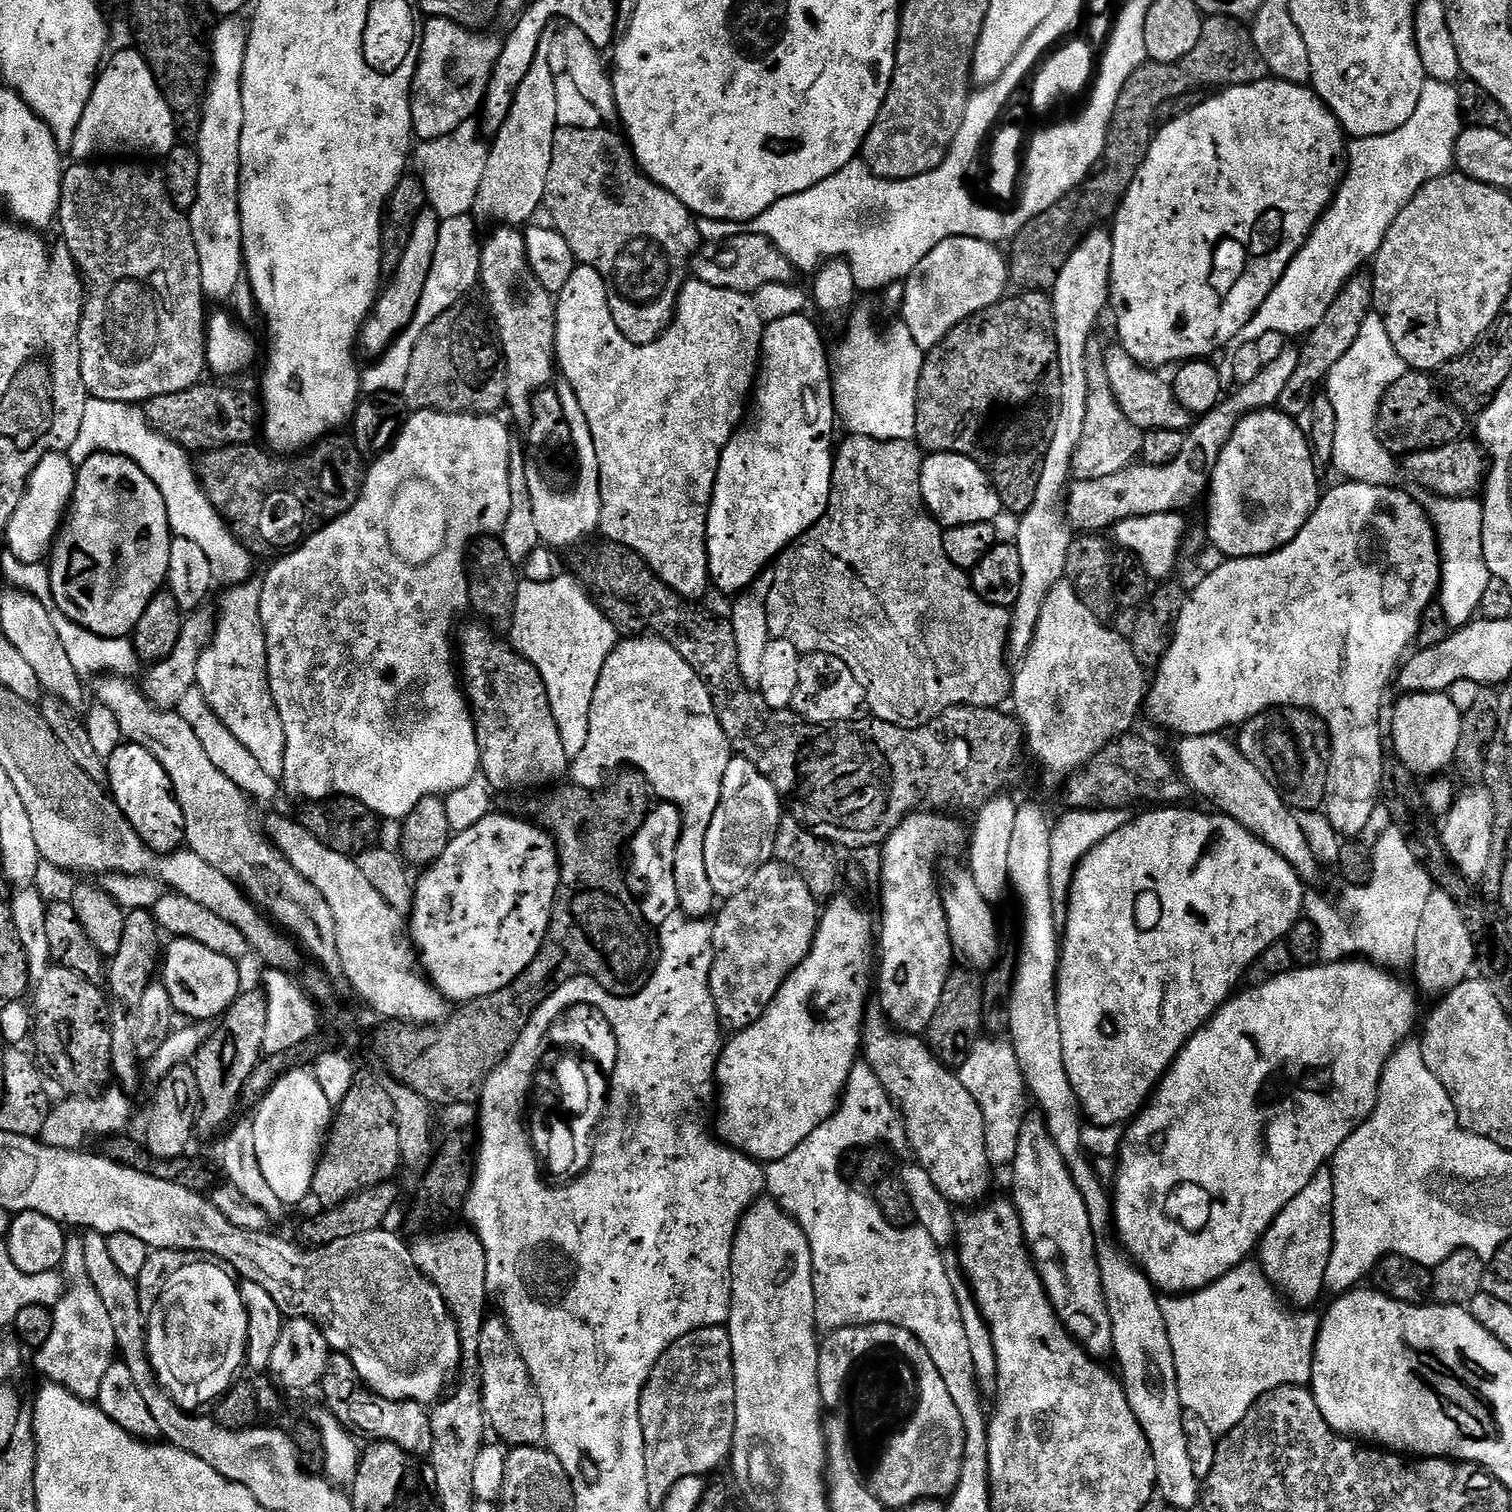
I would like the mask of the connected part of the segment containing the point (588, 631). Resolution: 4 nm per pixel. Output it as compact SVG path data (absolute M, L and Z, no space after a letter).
M556 574L548 582L532 582L521 579L514 606L510 643L525 660L542 674L546 694L550 698L550 710L554 710L554 722L558 722L558 734L562 734L562 746L570 758L582 754L586 738L590 735L590 704L594 702L594 686L606 666L606 658L616 649L618 633L606 618L603 610L596 605L587 588L575 575Z

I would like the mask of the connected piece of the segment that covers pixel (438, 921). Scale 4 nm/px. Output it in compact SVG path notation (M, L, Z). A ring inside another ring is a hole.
M490 814L482 818L478 826L470 826L470 830L455 833L448 841L443 854L419 873L420 881L415 881L414 884L414 895L410 905L410 935L418 953L418 964L424 975L432 981L432 987L438 989L449 1002L467 1002L479 996L494 994L494 990L502 990L502 986L514 982L514 978L518 978L518 974L522 974L528 969L530 962L534 962L548 933L548 923L552 920L554 898L560 885L560 859L556 857L556 843L539 824L527 818L521 818L516 814L496 815Z

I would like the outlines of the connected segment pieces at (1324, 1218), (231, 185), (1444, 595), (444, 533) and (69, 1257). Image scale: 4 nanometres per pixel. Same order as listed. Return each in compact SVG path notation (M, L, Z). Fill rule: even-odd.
M1325 1166L1274 1218L1258 1245L1258 1263L1285 1301L1293 1300L1297 1309L1308 1310L1320 1295L1325 1295L1324 1279L1333 1242L1334 1178L1331 1167Z
M224 18L212 32L210 43L210 75L208 87L204 93L204 102L200 114L198 131L195 133L194 147L200 156L200 173L198 174L198 198L194 202L190 219L194 246L198 246L198 262L202 266L202 290L209 301L231 301L238 276L246 270L244 263L244 243L240 225L240 147L242 146L242 74L248 45L248 28L240 18Z
M1436 496L1432 501L1427 501L1426 511L1440 545L1438 602L1448 620L1449 629L1455 630L1472 623L1489 580L1488 567L1482 554L1484 505L1472 496Z
M412 412L404 423L402 434L396 440L396 444L388 449L383 456L375 457L367 469L363 485L360 489L360 497L354 502L346 514L342 514L334 522L330 522L322 530L318 530L308 540L304 541L299 548L293 548L291 552L279 557L276 564L265 576L262 576L260 589L260 617L266 634L266 658L268 659L268 685L270 694L274 698L274 706L278 706L278 714L282 718L282 730L284 731L284 775L282 777L282 788L292 796L301 796L304 802L323 802L337 796L349 796L351 800L362 802L377 817L388 820L403 821L405 816L422 802L427 796L443 797L449 792L466 786L470 781L477 779L480 772L480 751L476 738L476 723L472 721L472 709L468 706L468 697L464 695L462 687L462 676L458 671L458 652L454 647L454 633L457 631L456 623L460 616L470 612L470 595L468 593L469 576L466 571L466 561L470 556L470 545L479 540L481 536L496 536L506 526L506 518L510 518L510 450L514 443L514 437L508 433L508 428L502 421L496 420L495 415L491 416L469 416L467 412L462 414L450 414L449 412Z
M79 1235L67 1237L62 1275L66 1285L64 1296L52 1308L50 1338L46 1338L42 1347L35 1349L36 1368L44 1375L45 1381L61 1384L78 1398L92 1402L102 1374L114 1362L118 1349L110 1314L106 1314L106 1305L102 1303L98 1290L94 1290L90 1274L86 1274L84 1241Z

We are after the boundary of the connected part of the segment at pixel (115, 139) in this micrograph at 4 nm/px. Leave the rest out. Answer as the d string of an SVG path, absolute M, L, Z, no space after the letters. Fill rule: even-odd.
M129 50L118 53L103 65L86 102L82 122L78 122L70 155L76 162L93 158L140 158L143 152L167 158L170 150L177 147L176 135L174 114L170 114L170 106L166 106L166 98L162 98L150 66L139 52Z

